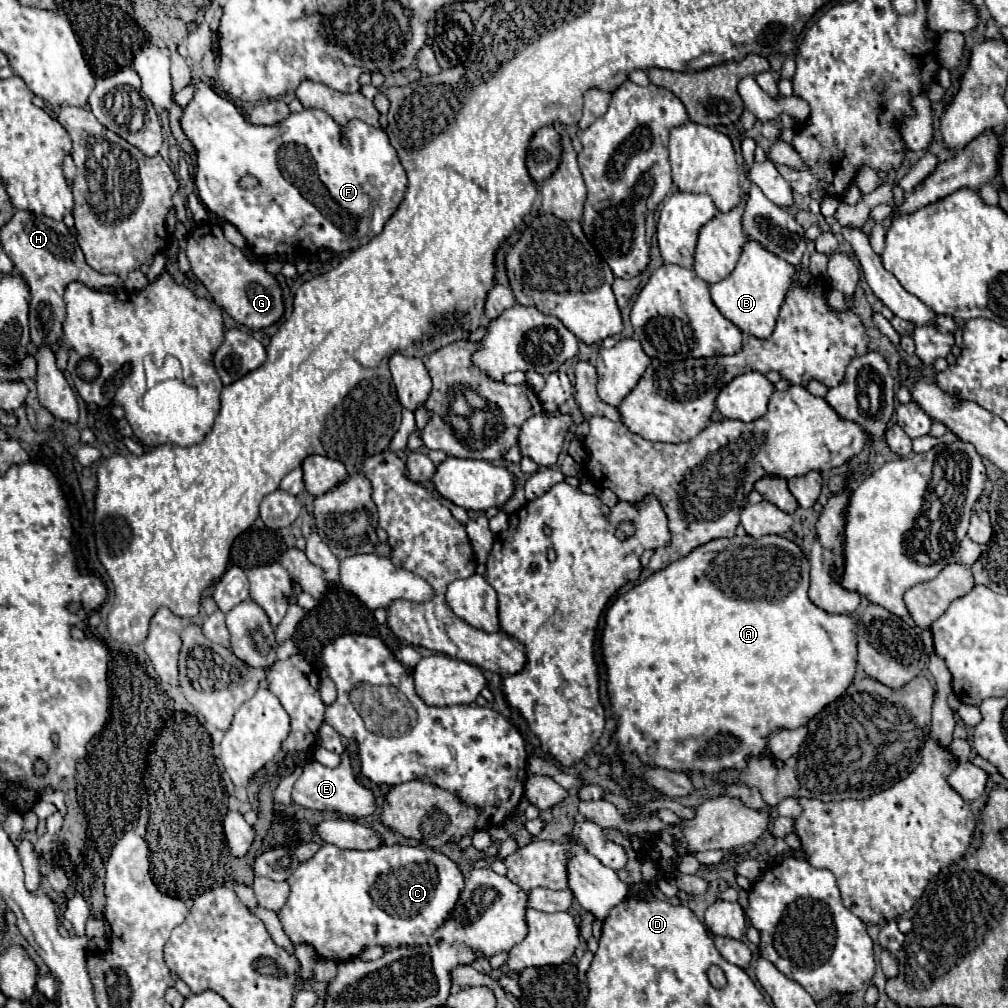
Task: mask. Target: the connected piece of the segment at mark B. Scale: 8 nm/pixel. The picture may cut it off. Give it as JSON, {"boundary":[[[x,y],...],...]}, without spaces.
{"boundary":[[[746,242],[744,252],[734,268],[734,272],[722,280],[710,286],[710,296],[716,308],[744,334],[756,336],[760,340],[766,340],[772,336],[776,316],[780,310],[780,304],[784,302],[786,290],[792,284],[792,266],[780,260],[778,256],[772,256],[770,252],[764,252],[760,244]]]}

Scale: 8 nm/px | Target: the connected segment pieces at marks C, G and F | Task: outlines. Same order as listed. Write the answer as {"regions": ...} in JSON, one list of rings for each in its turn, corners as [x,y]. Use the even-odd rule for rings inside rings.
{"regions":[[[[324,844],[310,860],[302,862],[296,872],[288,878],[288,886],[290,886],[290,896],[288,896],[288,902],[284,904],[282,910],[278,910],[278,918],[282,922],[282,928],[284,932],[288,934],[288,938],[292,940],[294,946],[300,946],[300,944],[308,944],[314,948],[314,952],[324,958],[324,960],[332,960],[332,962],[344,962],[344,960],[350,960],[350,958],[358,958],[366,948],[370,946],[376,946],[376,944],[382,944],[382,946],[410,946],[410,944],[432,944],[434,938],[434,930],[446,920],[448,912],[454,908],[456,900],[458,900],[458,894],[460,894],[460,888],[464,888],[464,876],[462,872],[458,870],[458,866],[446,858],[444,854],[436,852],[436,850],[422,850],[418,846],[400,846],[400,844],[394,844],[394,846],[380,846],[376,850],[340,850],[338,846],[332,846],[332,844]]],[[[198,226],[188,236],[186,256],[194,276],[208,288],[214,302],[220,304],[238,324],[244,324],[250,330],[260,330],[274,324],[282,312],[282,288],[276,278],[264,270],[264,264],[252,260],[248,252],[232,246],[220,226]]],[[[202,80],[194,82],[198,84],[198,92],[184,108],[180,124],[196,148],[194,182],[198,196],[210,212],[216,212],[238,228],[248,242],[252,258],[282,254],[300,254],[304,258],[304,254],[314,256],[322,250],[332,250],[336,254],[352,252],[380,234],[402,204],[408,180],[396,150],[390,146],[382,128],[374,128],[362,120],[352,120],[340,126],[322,110],[302,110],[298,114],[288,114],[278,124],[254,126],[246,122],[230,100],[218,96]],[[340,138],[348,138],[350,144],[342,146]],[[242,176],[254,176],[258,186],[250,190],[240,188],[238,180]]]]}

